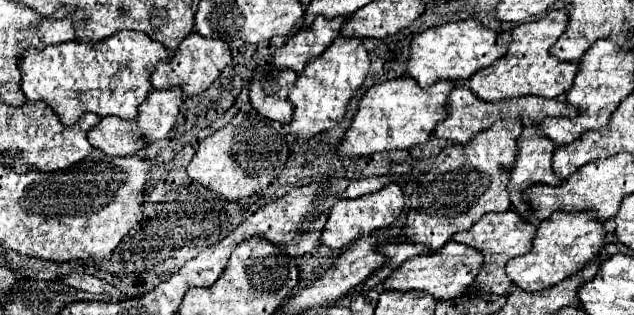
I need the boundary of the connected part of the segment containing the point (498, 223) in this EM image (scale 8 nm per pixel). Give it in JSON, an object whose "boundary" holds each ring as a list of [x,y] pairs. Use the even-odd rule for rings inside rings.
{"boundary":[[[514,210],[508,212],[500,212],[500,214],[484,214],[484,218],[480,218],[478,222],[474,222],[474,226],[466,232],[458,232],[452,236],[452,240],[468,244],[472,248],[478,248],[484,254],[484,266],[480,270],[480,274],[476,276],[476,282],[472,284],[470,292],[478,294],[478,292],[486,292],[486,294],[506,294],[508,288],[512,286],[512,280],[506,276],[504,266],[510,258],[522,256],[526,252],[530,252],[532,240],[536,234],[536,226],[530,220],[520,218]]]}

